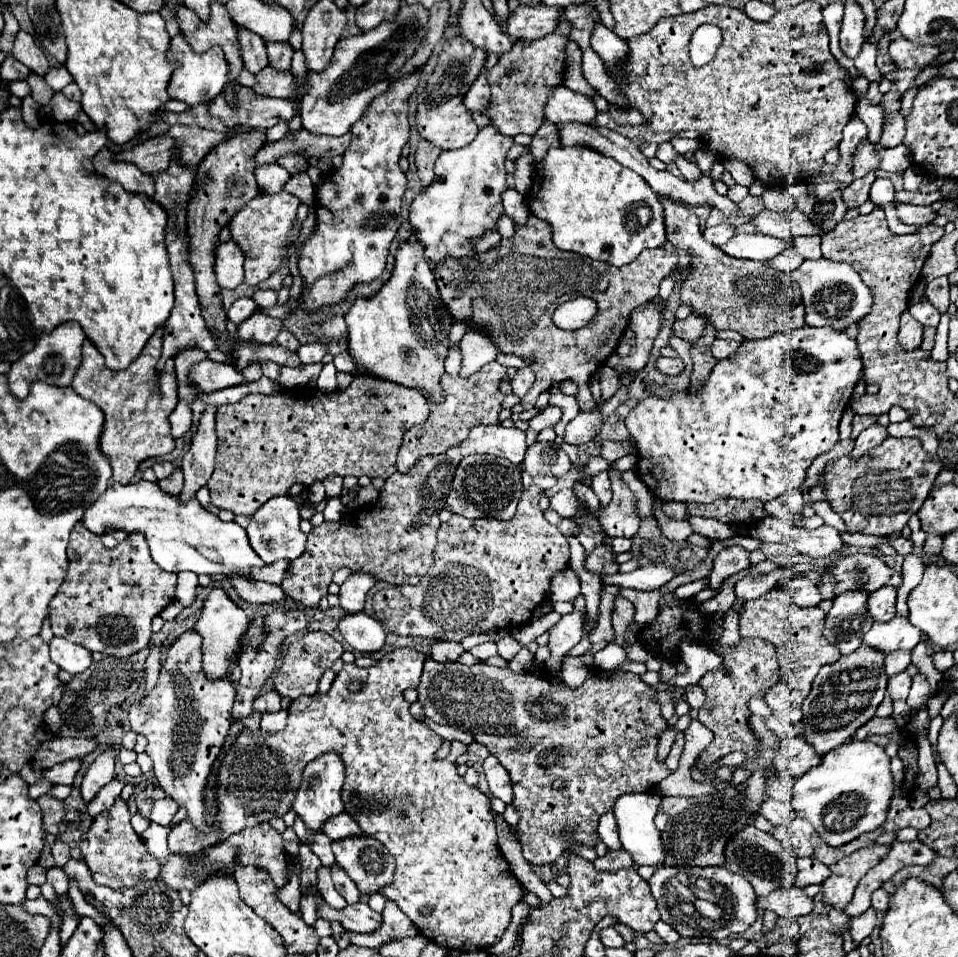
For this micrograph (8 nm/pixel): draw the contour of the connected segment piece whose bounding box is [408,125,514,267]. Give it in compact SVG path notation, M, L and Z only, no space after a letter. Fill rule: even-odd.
M495 127L480 129L476 139L464 149L442 151L436 159L434 181L416 193L410 203L412 237L424 245L424 259L430 265L440 265L446 257L464 259L472 257L474 239L488 231L498 231L498 219L504 213L502 193L508 189L504 161L508 149L514 145L510 137L504 137Z

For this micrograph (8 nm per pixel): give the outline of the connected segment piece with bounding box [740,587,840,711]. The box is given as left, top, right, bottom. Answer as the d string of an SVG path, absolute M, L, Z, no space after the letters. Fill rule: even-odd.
M774 587L770 593L748 601L740 617L740 635L742 637L760 637L776 647L782 681L776 683L766 693L766 703L772 711L784 711L790 707L800 707L808 697L810 685L822 665L830 665L840 657L840 651L828 643L822 635L826 613L818 607L802 609L798 607L784 589Z

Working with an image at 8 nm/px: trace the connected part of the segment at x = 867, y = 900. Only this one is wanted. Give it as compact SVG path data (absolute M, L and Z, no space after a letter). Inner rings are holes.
M894 841L890 845L890 853L860 880L852 901L843 912L850 917L861 915L871 907L872 893L890 880L896 872L908 865L926 866L934 857L936 853L920 841Z

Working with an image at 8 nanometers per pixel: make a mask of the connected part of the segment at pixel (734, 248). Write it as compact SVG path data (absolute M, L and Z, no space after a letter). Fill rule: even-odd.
M736 233L724 247L720 247L726 255L736 259L752 259L752 261L770 261L778 253L786 249L786 243L776 237L768 237L762 233Z

